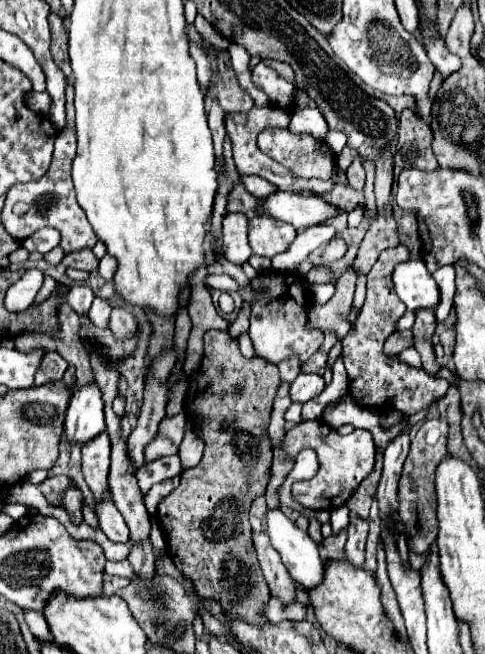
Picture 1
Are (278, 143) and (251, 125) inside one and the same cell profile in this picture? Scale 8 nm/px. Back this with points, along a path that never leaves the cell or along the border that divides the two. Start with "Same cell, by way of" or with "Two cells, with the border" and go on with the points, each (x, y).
Two cells, with the border (287, 127), (264, 128), (258, 134), (257, 147), (266, 156), (288, 168), (298, 178), (331, 180)

